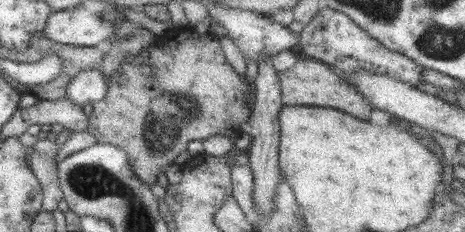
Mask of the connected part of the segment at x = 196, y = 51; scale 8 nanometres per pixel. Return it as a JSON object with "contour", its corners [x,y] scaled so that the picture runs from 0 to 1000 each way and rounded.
{"contour":[[[372,108],[372,129],[363,129],[363,147],[355,147],[355,164],[346,164],[346,190],[335,185],[333,203],[312,211],[308,224],[297,237],[290,233],[286,246],[282,241],[256,280],[256,293],[247,306],[234,353],[230,414],[211,444],[200,448],[189,560],[209,586],[213,616],[245,621],[245,629],[256,629],[262,647],[269,647],[280,668],[282,707],[295,759],[323,797],[338,793],[338,759],[346,741],[357,750],[363,720],[374,703],[372,690],[387,664],[394,664],[394,655],[404,651],[406,616],[413,603],[445,603],[445,595],[467,586],[467,578],[480,578],[480,586],[501,603],[518,586],[525,569],[523,543],[538,517],[542,496],[544,461],[538,461],[535,444],[531,448],[531,431],[546,414],[546,392],[548,379],[542,349],[514,319],[514,310],[505,310],[505,293],[488,267],[471,159],[452,138],[434,151],[406,108],[391,112],[389,121],[374,121]]]}

